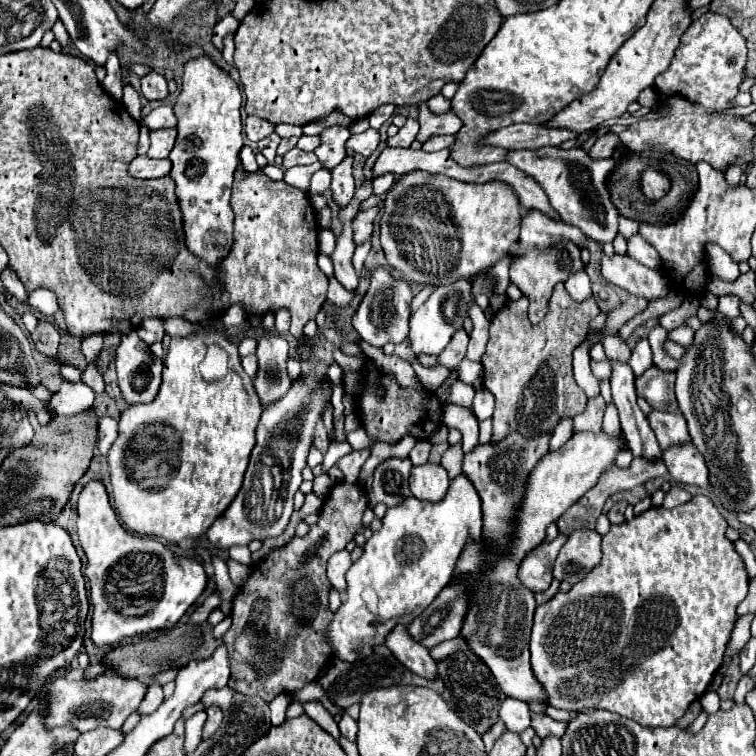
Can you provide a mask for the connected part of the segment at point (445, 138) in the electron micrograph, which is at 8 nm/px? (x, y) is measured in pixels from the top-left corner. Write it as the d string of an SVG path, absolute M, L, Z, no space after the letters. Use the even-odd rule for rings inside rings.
M438 135L438 137L432 137L428 139L422 149L424 151L440 151L440 149L450 149L456 145L456 135Z

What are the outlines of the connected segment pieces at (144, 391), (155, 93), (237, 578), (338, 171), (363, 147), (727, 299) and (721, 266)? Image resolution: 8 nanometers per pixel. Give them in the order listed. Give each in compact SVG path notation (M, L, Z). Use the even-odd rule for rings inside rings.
M134 331L122 337L116 349L116 371L118 385L128 403L148 403L156 397L162 367L162 361L154 361L150 347Z
M152 71L146 77L142 77L142 93L146 99L164 99L168 95L168 85L164 75Z
M228 559L228 571L230 571L232 581L234 581L238 587L242 587L242 585L246 583L248 575L250 575L250 567L248 567L248 565L236 563L236 561L232 561L232 559Z
M346 155L342 159L342 163L338 163L332 169L332 191L334 191L334 201L344 207L352 195L354 195L354 177L352 177L352 165L354 165L354 157Z
M368 129L368 131L360 133L360 135L352 135L352 137L348 139L346 147L348 147L352 153L360 153L360 155L368 157L368 155L372 155L372 153L376 151L378 143L380 143L380 131L378 131L378 129Z
M724 295L724 297L720 297L716 311L728 319L738 317L740 315L740 299L736 295Z
M710 243L706 245L706 257L708 257L708 265L710 265L710 273L724 279L724 281L736 281L740 271L738 271L738 263L718 245Z

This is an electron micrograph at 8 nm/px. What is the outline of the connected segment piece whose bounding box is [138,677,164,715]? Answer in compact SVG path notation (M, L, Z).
M154 677L154 683L150 685L150 689L148 689L148 693L146 693L146 699L142 701L142 705L138 707L138 711L140 713L144 713L144 715L148 715L148 713L152 713L152 709L154 707L158 707L160 703L164 701L164 695L162 695L162 685L156 681L156 677Z

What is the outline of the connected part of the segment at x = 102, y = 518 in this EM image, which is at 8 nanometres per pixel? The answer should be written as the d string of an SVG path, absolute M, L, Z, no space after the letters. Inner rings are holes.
M90 481L78 499L78 537L80 545L88 557L86 577L90 583L90 603L92 603L92 641L96 647L114 647L126 637L144 635L156 629L172 629L178 619L190 609L190 605L202 595L206 587L206 571L194 559L172 557L172 551L158 539L140 537L128 533L116 511L110 505L106 487L100 481Z

